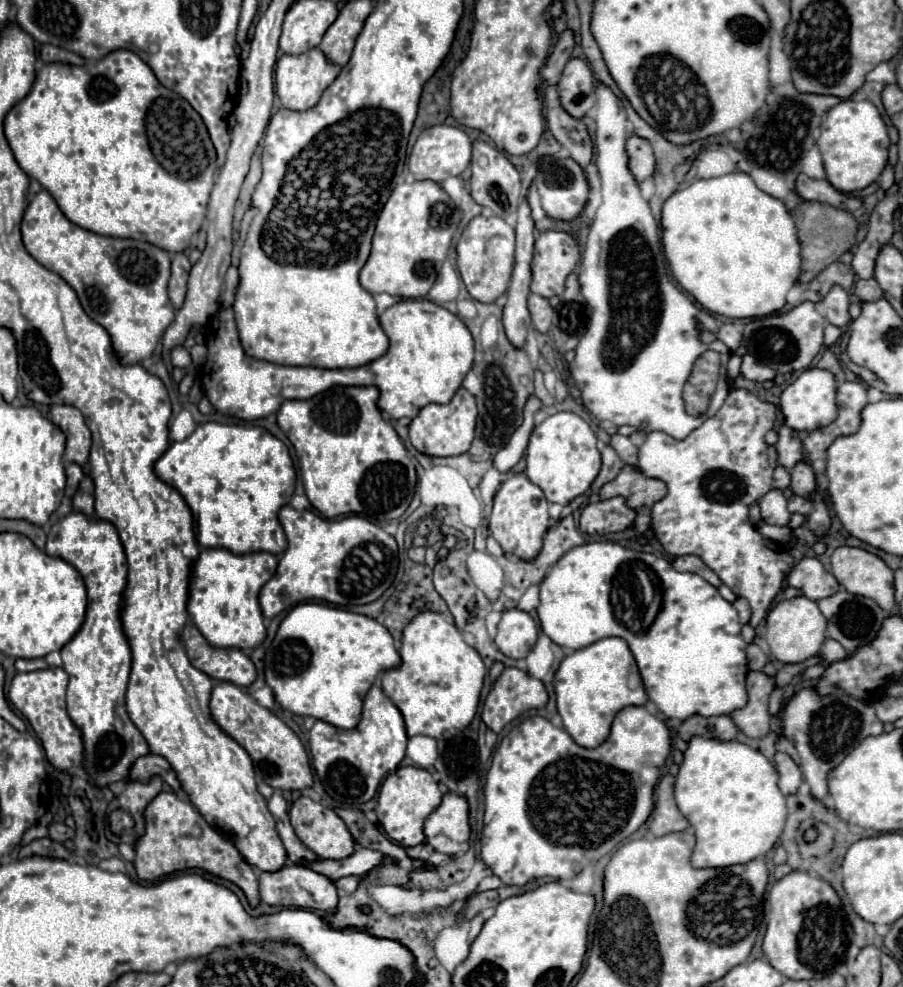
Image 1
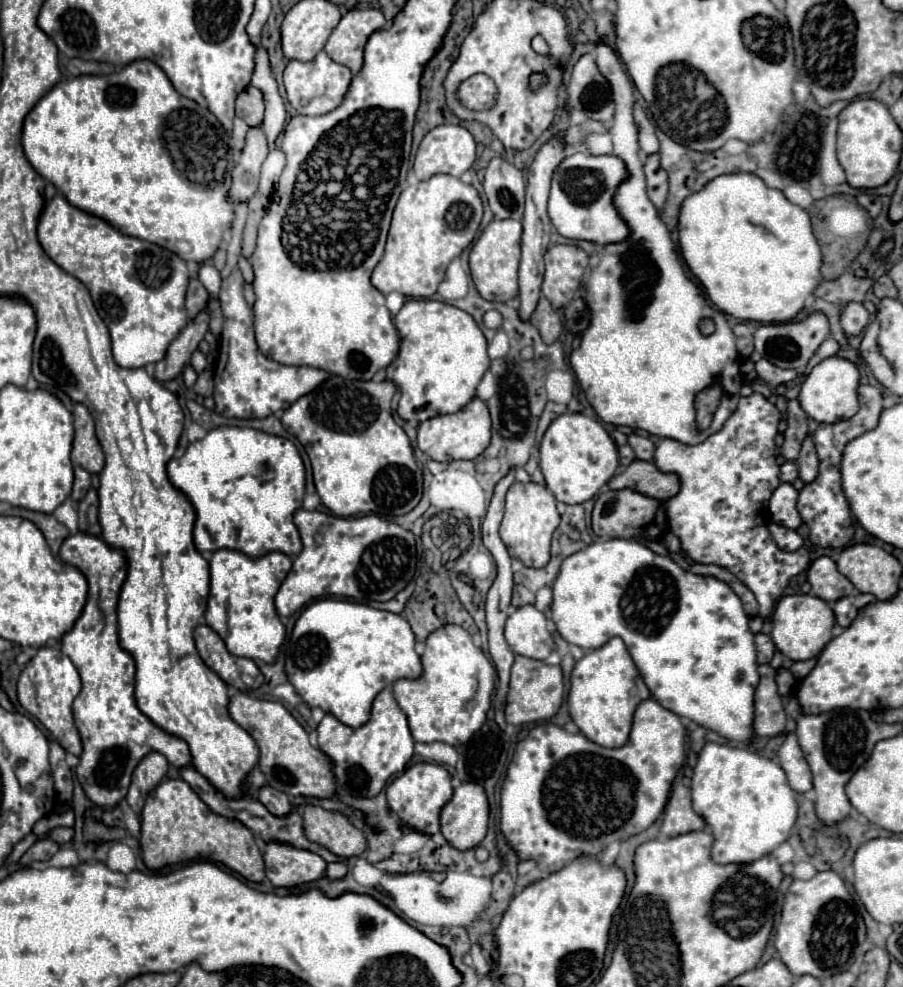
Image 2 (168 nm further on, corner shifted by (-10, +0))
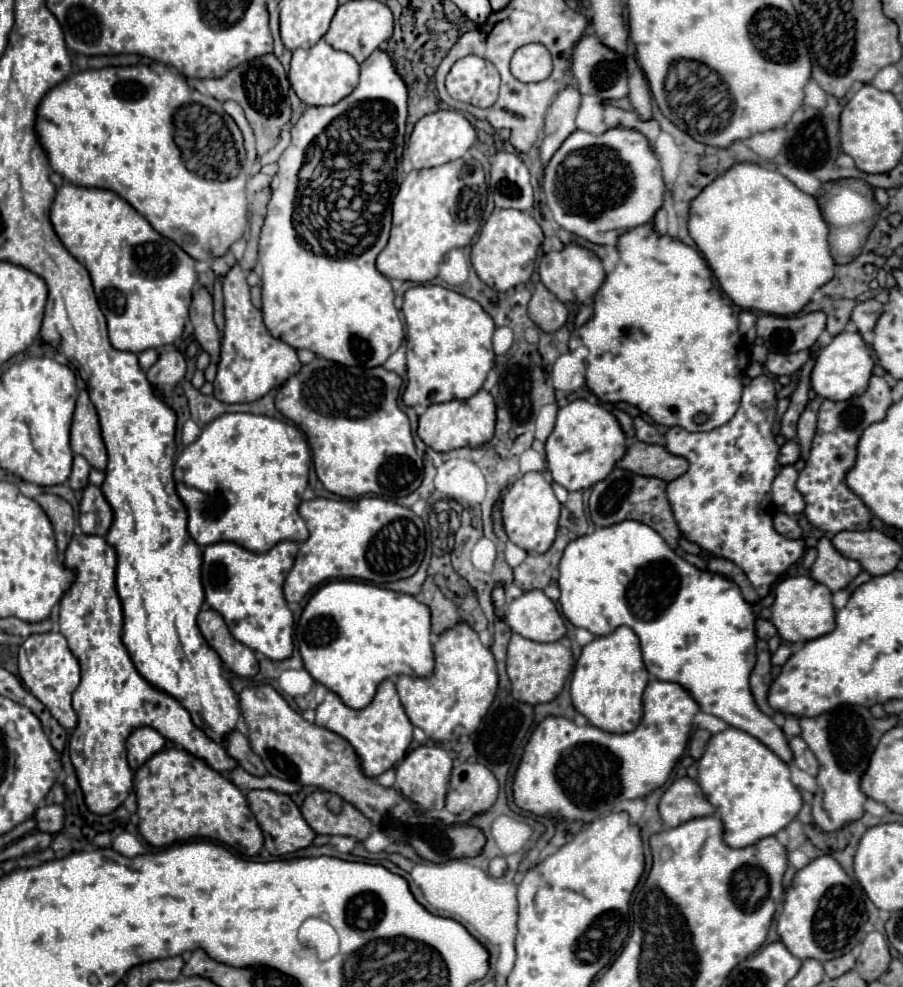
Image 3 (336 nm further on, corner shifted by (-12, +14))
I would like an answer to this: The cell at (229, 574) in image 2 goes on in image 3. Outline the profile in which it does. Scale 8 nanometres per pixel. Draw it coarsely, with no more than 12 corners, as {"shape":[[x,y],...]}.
{"shape":[[298,545],[202,555],[206,603],[272,661],[292,657],[282,587]]}

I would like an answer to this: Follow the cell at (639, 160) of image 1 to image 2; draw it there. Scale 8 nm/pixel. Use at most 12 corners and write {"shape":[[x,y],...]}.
{"shape":[[640,105],[634,107],[644,155],[658,153],[656,127],[648,121]]}

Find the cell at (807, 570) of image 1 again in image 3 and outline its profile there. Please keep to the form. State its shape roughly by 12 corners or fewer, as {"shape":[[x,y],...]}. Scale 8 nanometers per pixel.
{"shape":[[828,537],[816,545],[812,577],[840,591],[862,571],[836,553]]}

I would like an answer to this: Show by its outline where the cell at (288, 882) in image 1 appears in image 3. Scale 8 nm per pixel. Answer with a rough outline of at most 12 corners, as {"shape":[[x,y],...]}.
{"shape":[[270,789],[246,799],[270,855],[312,845],[316,833],[290,795]]}

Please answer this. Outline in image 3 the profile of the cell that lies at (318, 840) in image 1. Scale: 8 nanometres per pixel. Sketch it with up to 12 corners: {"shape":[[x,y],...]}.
{"shape":[[310,793],[302,817],[316,833],[366,841],[370,821],[336,793]]}

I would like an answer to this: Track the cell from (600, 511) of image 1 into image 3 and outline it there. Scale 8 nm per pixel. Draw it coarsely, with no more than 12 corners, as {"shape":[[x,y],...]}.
{"shape":[[616,467],[592,487],[596,527],[634,519],[672,549],[680,529],[666,481]]}

